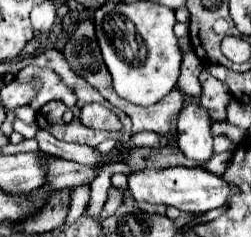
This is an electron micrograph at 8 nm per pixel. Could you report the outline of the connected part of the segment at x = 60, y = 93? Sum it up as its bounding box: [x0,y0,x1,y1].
[16,66,76,111]

